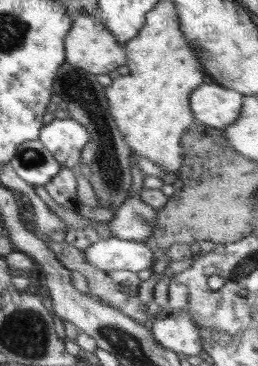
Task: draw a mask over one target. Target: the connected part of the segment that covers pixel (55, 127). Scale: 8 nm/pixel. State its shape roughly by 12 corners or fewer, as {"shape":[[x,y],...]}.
{"shape":[[55,118],[38,139],[62,167],[78,166],[91,136],[77,120]]}

